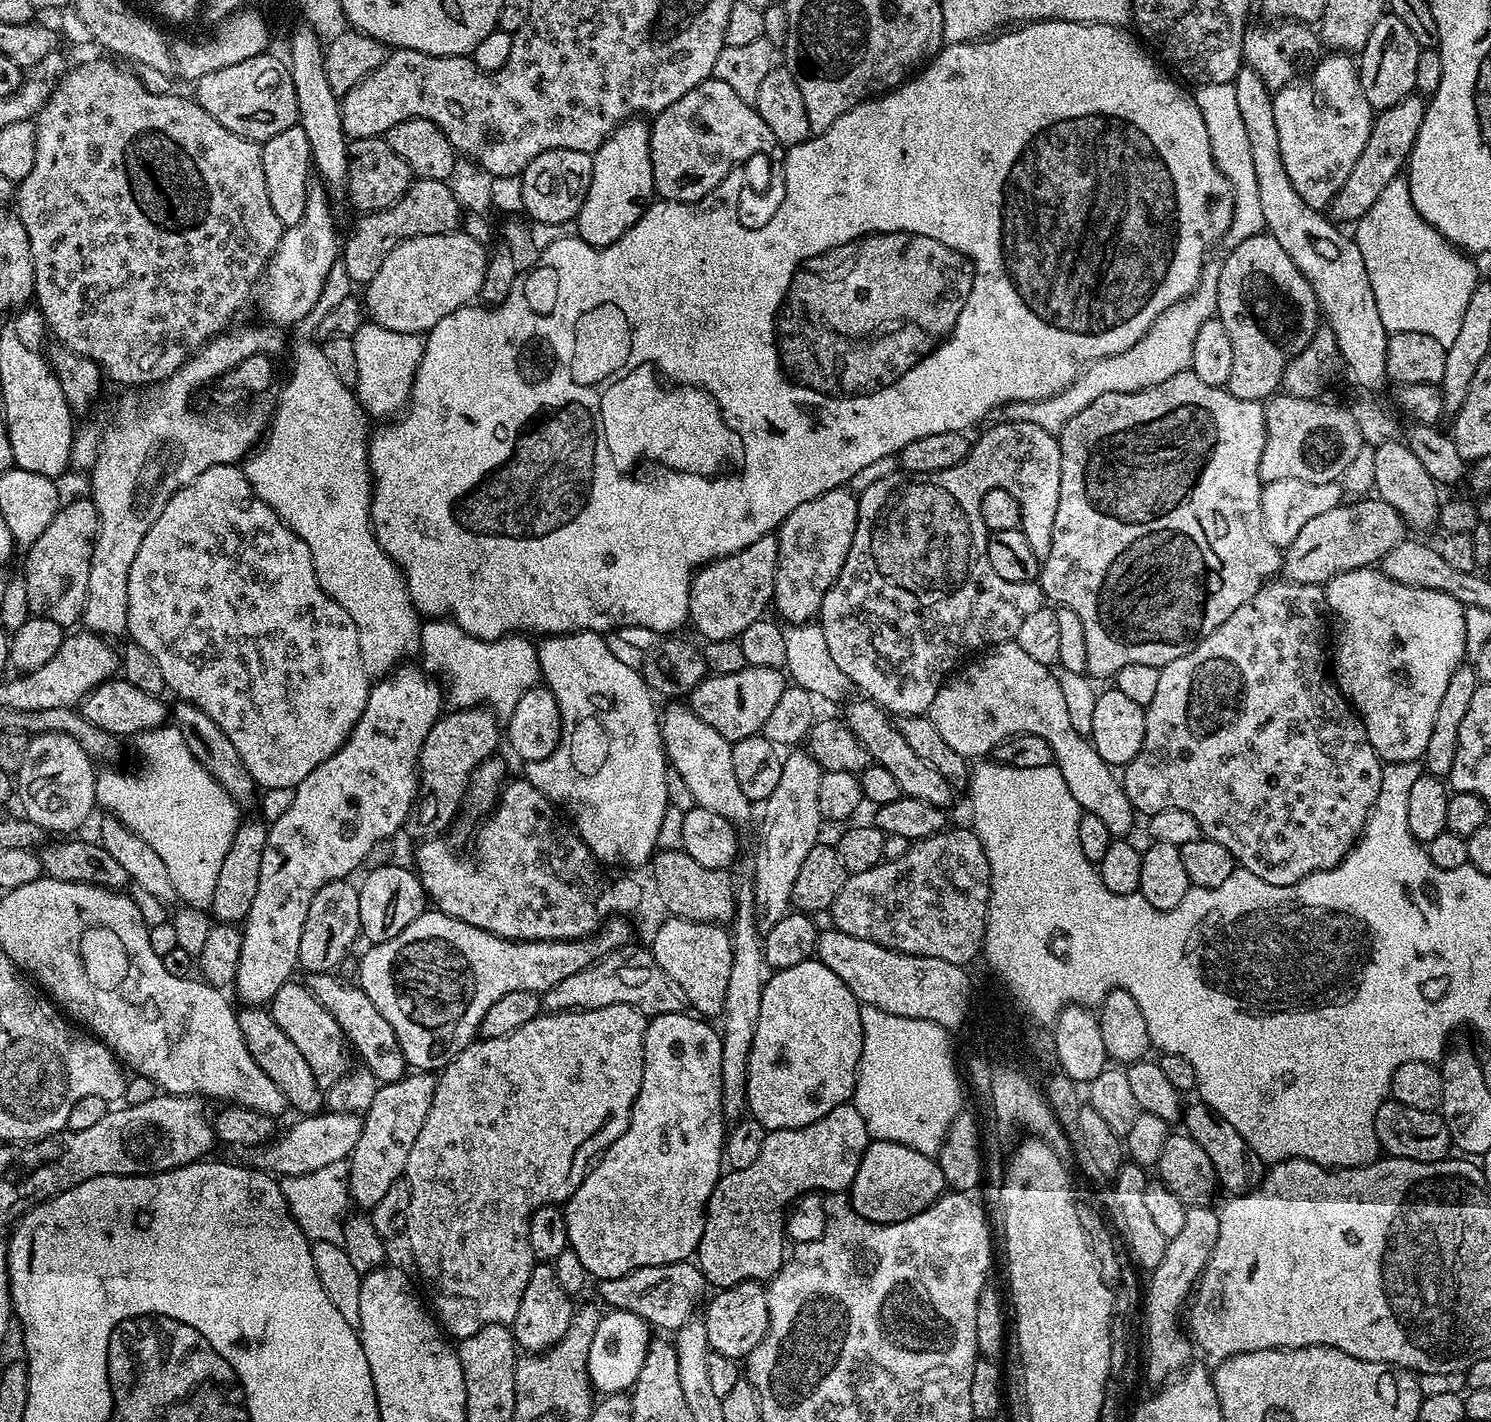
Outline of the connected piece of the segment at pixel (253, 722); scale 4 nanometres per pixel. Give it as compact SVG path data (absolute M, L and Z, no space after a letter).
M219 464L210 466L210 470L202 470L202 474L194 478L194 482L182 486L182 490L173 494L170 502L166 502L166 510L162 510L158 522L154 522L146 538L142 538L142 546L138 546L134 562L130 562L127 635L131 643L142 646L142 650L146 650L146 654L150 654L154 662L158 662L158 670L162 670L164 686L169 693L173 692L176 698L198 706L198 710L204 711L211 720L218 722L222 734L226 734L234 750L238 750L238 758L242 758L250 778L254 778L261 789L295 789L302 778L310 774L310 770L322 766L326 758L333 756L348 741L352 727L366 710L370 678L362 666L354 620L320 588L306 542L298 538L294 530L287 528L278 514L274 514L274 510L266 506L266 502L262 502L262 498L256 496L248 479L244 477L243 467L236 464Z

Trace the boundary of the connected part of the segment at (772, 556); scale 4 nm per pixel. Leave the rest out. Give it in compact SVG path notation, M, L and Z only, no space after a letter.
M775 535L758 538L750 546L738 550L729 556L722 556L703 568L696 569L692 577L692 585L688 588L688 618L691 627L696 627L709 640L734 640L740 637L742 630L750 626L750 622L761 619L764 612L769 611L774 600L774 586L776 585L776 567L778 566L778 546Z

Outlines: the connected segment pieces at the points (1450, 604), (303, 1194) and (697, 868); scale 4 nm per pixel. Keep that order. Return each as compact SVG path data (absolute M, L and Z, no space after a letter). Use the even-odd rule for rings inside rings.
M1355 568L1352 571L1344 571L1325 585L1325 596L1328 599L1328 611L1340 623L1340 637L1334 640L1334 679L1344 699L1352 705L1360 721L1364 724L1366 734L1370 738L1370 746L1380 755L1384 764L1394 762L1419 761L1426 750L1426 741L1430 739L1430 730L1434 730L1434 718L1438 715L1438 706L1442 703L1442 697L1446 686L1450 683L1450 674L1460 668L1466 660L1466 618L1464 617L1465 605L1459 604L1450 594L1440 589L1410 587L1394 582L1376 568ZM1380 604L1392 608L1392 612L1380 612Z
M348 1160L330 1162L330 1166L322 1166L322 1170L283 1177L279 1185L294 1222L298 1222L302 1234L309 1242L340 1243L344 1229L342 1217L350 1208Z
M660 850L650 861L656 896L668 916L690 922L727 925L736 914L737 885L732 885L731 871L702 866L682 850Z

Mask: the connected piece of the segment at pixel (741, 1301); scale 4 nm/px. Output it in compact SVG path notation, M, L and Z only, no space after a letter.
M747 1280L733 1288L722 1288L715 1293L712 1301L707 1301L702 1312L702 1319L706 1326L706 1338L710 1342L712 1351L726 1354L726 1358L743 1361L766 1338L768 1323L770 1322L770 1306L768 1305L768 1290L763 1283Z

